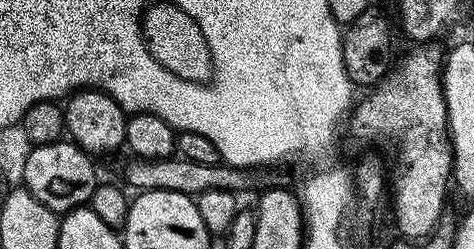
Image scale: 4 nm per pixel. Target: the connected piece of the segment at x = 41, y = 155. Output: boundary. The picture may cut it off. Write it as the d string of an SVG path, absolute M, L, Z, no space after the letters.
M59 140L35 145L20 170L25 189L57 214L65 214L73 208L85 205L92 199L98 185L95 161L72 140Z

